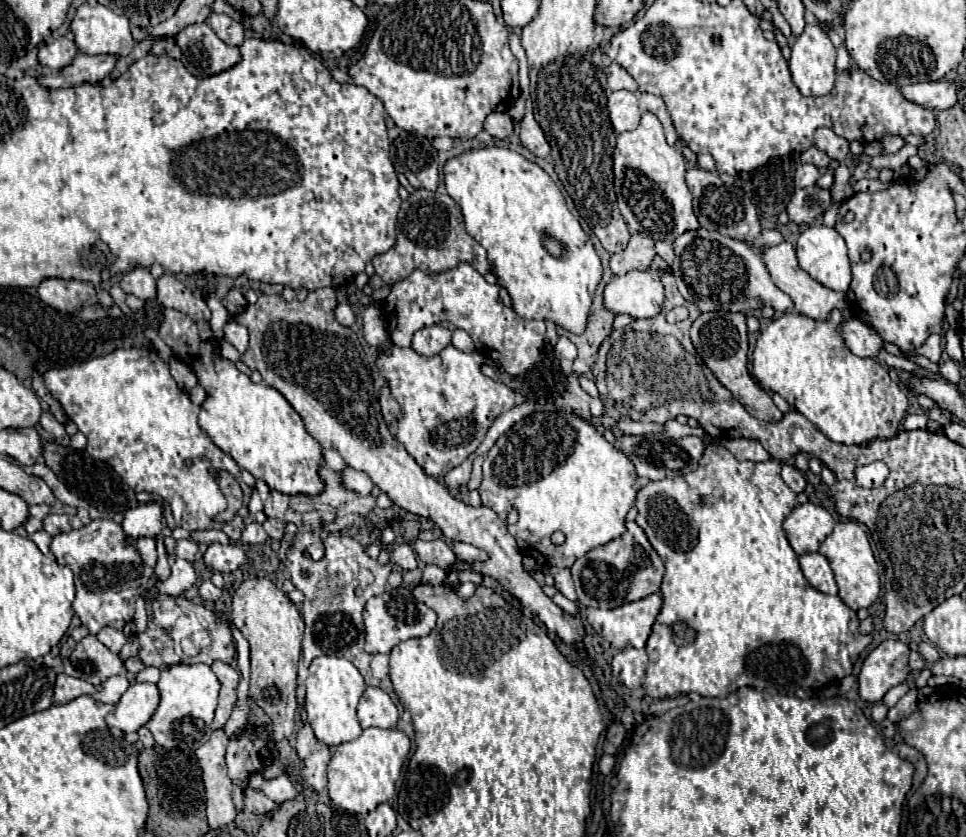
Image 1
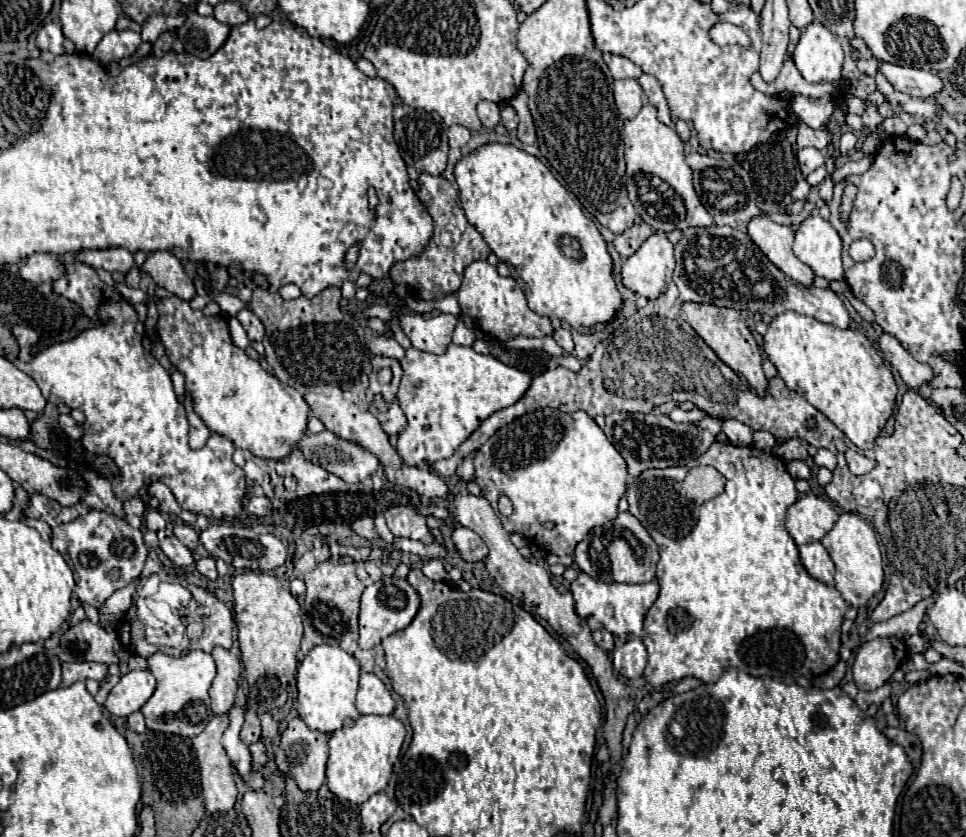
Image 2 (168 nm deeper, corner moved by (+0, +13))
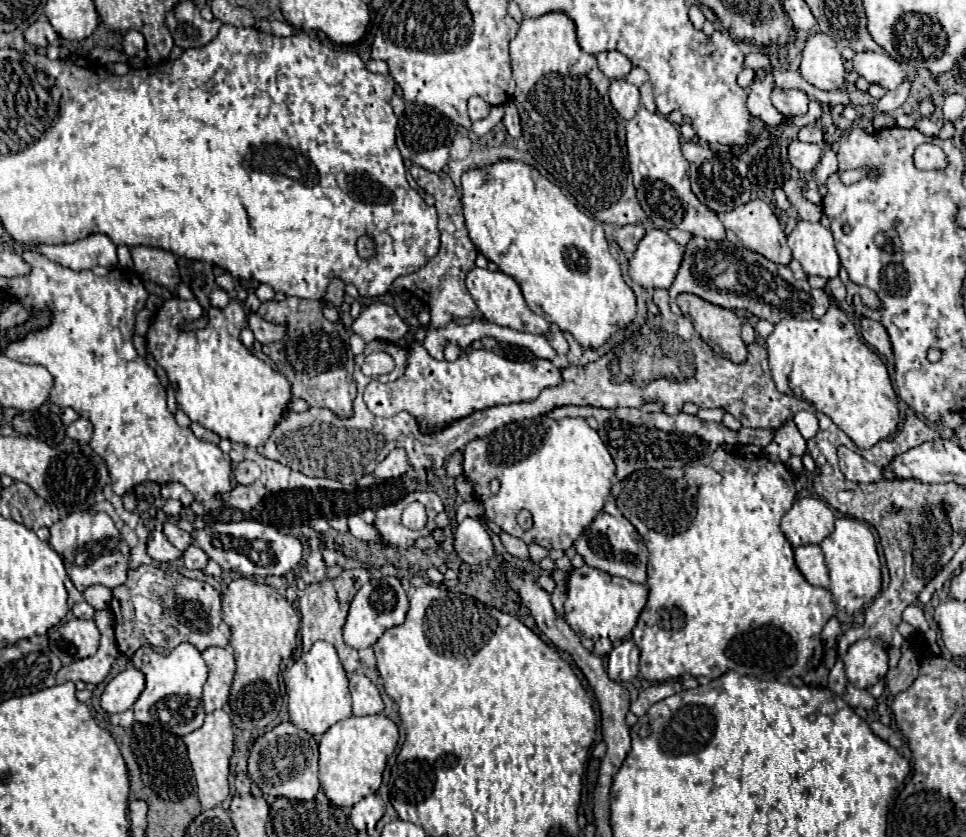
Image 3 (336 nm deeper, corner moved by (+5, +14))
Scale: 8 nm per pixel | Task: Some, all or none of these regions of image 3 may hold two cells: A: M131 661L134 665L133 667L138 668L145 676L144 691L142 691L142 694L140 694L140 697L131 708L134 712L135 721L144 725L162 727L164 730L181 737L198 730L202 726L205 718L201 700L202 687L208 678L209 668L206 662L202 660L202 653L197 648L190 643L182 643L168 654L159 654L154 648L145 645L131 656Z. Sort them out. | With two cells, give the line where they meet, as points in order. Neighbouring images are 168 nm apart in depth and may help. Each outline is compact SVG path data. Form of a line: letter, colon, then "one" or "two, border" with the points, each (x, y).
A: one

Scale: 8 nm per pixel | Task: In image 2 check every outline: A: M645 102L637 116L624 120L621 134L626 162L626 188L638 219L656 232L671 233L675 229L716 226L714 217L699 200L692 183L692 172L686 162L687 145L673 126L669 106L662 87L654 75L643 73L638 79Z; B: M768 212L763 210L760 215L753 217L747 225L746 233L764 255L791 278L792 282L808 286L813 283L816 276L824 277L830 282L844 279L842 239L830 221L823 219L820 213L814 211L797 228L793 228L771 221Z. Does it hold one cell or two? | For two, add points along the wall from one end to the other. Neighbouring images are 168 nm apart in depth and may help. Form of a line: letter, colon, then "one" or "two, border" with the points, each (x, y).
A: two, border (645, 101), (653, 107), (659, 119), (667, 125), (672, 125)
B: two, border (795, 228), (793, 230), (792, 251), (816, 275)

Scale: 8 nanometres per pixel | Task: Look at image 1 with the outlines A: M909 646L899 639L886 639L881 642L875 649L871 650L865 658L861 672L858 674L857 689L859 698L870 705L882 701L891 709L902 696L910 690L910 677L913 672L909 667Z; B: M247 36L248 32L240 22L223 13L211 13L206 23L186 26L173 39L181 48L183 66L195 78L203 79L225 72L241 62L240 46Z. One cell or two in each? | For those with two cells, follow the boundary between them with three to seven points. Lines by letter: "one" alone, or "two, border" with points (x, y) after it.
A: two, border (908, 681), (905, 680), (894, 685), (881, 698), (882, 700)
B: two, border (207, 22), (208, 26), (219, 38), (230, 45), (239, 47)

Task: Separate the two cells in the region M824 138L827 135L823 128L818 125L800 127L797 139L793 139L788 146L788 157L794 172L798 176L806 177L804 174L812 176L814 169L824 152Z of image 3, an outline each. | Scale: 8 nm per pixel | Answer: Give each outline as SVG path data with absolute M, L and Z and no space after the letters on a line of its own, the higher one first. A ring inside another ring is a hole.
M818 125L800 127L797 134L798 140L801 140L802 142L817 144L817 146L821 146L822 148L825 146L824 138L827 139L827 135L824 129Z
M793 139L788 146L788 157L794 172L798 176L806 177L804 174L812 176L814 169L817 168L818 162L821 160L824 148L817 146L817 144L802 142L798 139Z

